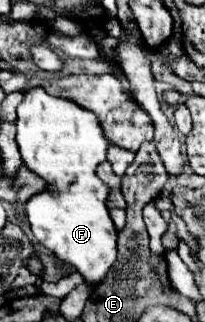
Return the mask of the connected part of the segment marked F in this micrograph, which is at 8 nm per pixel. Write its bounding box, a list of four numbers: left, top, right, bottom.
[16,86,117,286]

